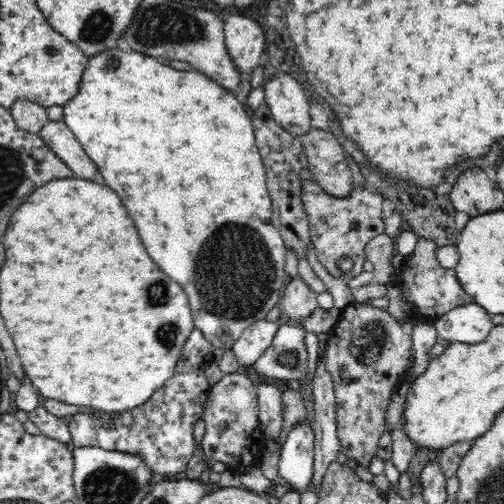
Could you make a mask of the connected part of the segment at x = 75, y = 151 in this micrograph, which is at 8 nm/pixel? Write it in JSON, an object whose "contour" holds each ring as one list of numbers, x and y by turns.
{"contour":[[49,120,44,124,39,135,43,142,53,150,53,153,71,170,74,178,96,180,99,173,98,165,90,159,75,134,63,120,60,122]]}

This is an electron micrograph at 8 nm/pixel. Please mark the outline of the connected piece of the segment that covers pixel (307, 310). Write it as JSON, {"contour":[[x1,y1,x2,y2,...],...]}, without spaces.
{"contour":[[292,277,279,298,278,307,285,320,293,323,309,317,318,308,316,296,301,277]]}

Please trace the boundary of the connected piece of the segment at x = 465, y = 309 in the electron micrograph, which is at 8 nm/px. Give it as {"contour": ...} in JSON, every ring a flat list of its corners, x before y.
{"contour":[[476,302,456,307,441,317,435,318,432,320,432,323,437,328,439,339,444,339,446,343,464,342,467,344,477,344,483,342,494,326,491,314]]}

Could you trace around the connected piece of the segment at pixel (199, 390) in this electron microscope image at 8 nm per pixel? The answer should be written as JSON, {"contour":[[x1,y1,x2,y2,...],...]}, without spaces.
{"contour":[[195,328,184,346,174,374,155,390,148,402,120,414,118,419,106,419,104,416,99,420,91,419,88,413,74,415,68,424,72,431,73,444,76,447,95,446,104,450,140,455,146,459,154,472,160,474,173,476,186,471,188,462,199,446,194,437,194,426,203,420,211,388,204,372,214,361,214,349,204,333]]}

